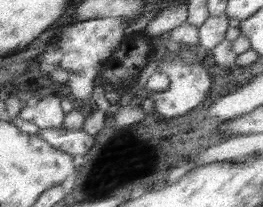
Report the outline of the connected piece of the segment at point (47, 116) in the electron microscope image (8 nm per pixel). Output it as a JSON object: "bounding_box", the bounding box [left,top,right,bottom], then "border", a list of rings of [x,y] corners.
{"bounding_box":[20,95,67,128],"border":[[[52,95],[32,107],[26,107],[20,117],[41,128],[59,128],[64,126],[67,113],[62,108],[62,98]]]}

